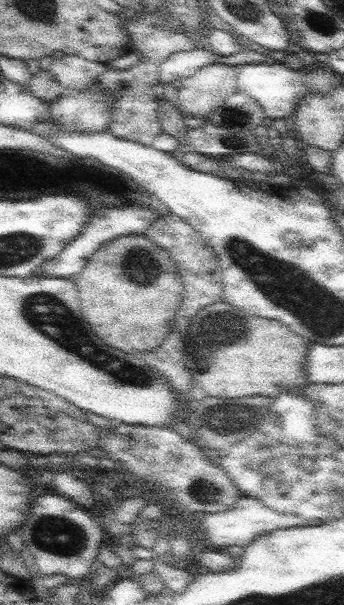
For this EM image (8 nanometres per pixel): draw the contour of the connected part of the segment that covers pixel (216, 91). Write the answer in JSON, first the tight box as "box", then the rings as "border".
{"box":[173,64,237,118],"border":[[[207,64],[181,82],[181,88],[173,94],[181,114],[195,118],[207,118],[229,96],[235,94],[237,66]]]}

